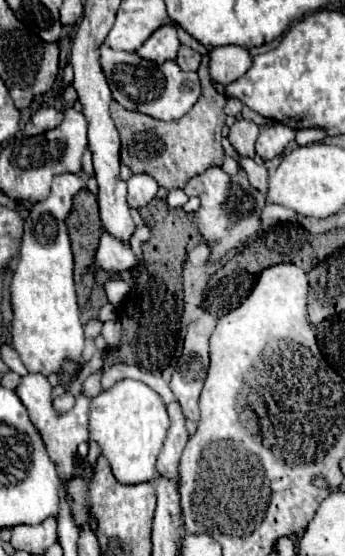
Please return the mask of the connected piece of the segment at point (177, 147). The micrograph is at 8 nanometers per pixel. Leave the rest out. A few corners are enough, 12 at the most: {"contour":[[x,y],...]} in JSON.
{"contour":[[225,96],[173,122],[109,106],[121,162],[173,190],[221,166]]}

